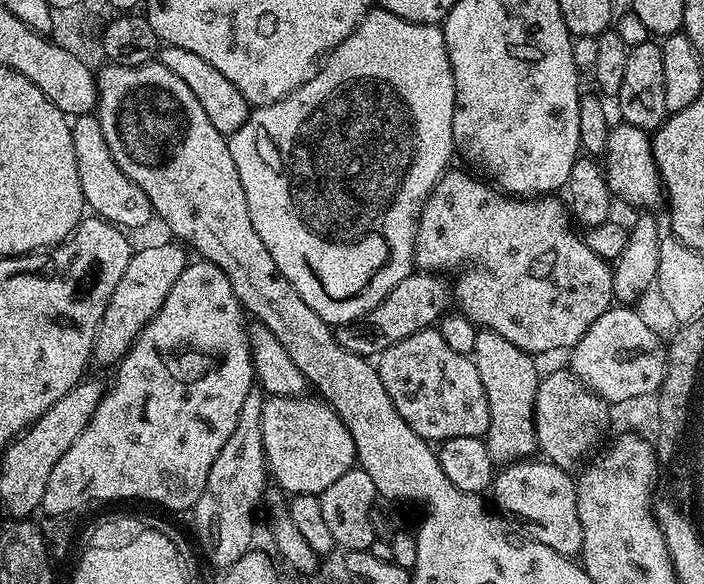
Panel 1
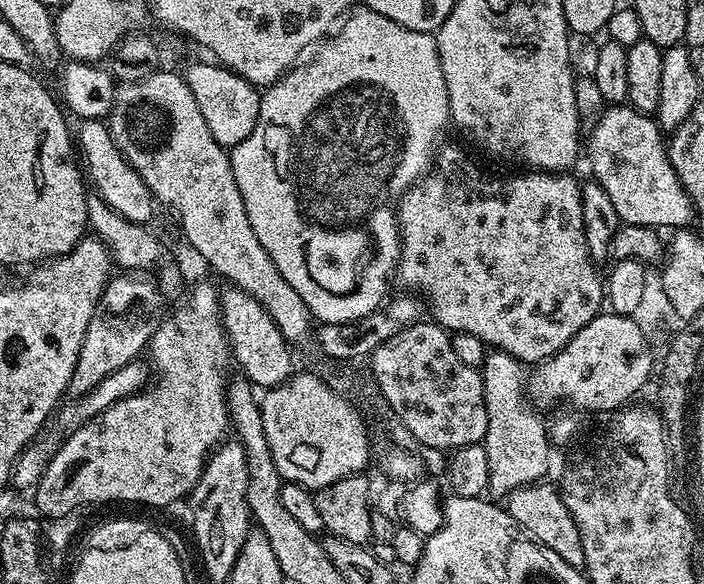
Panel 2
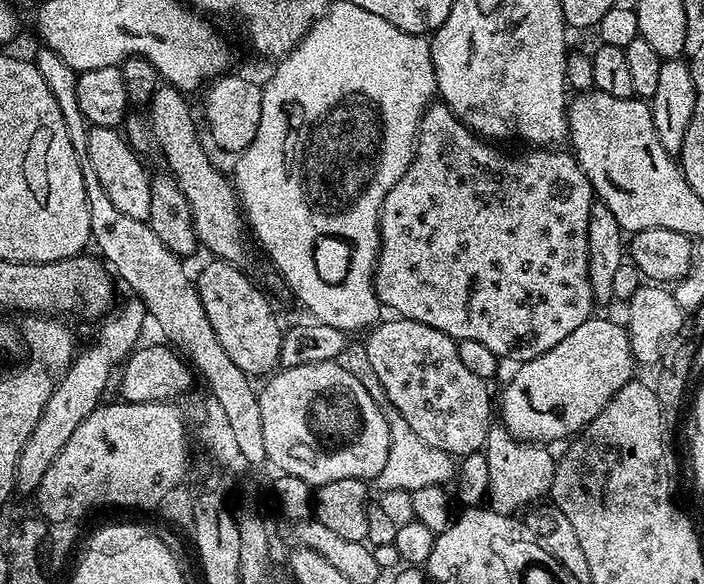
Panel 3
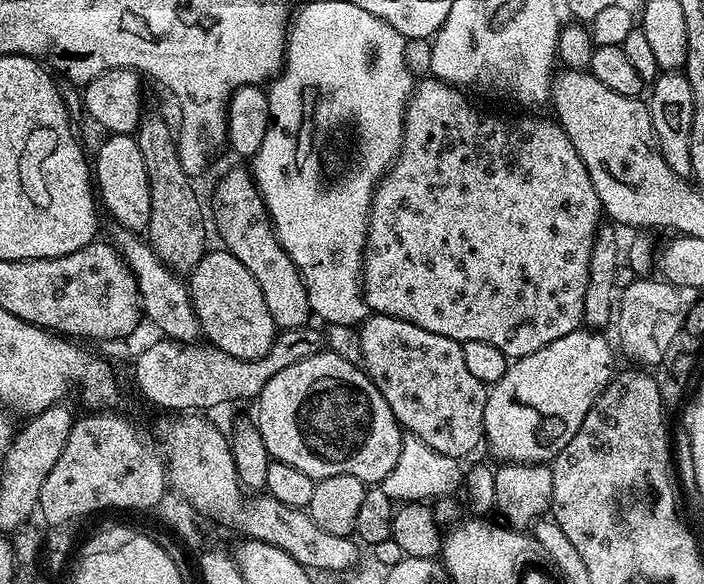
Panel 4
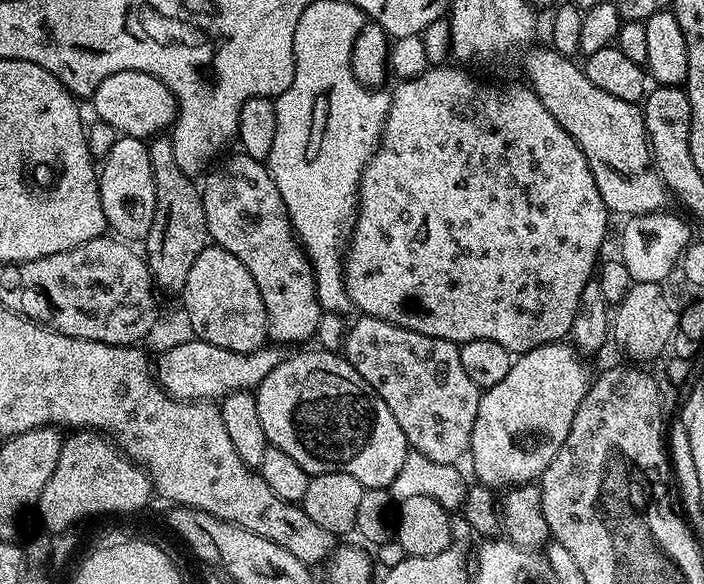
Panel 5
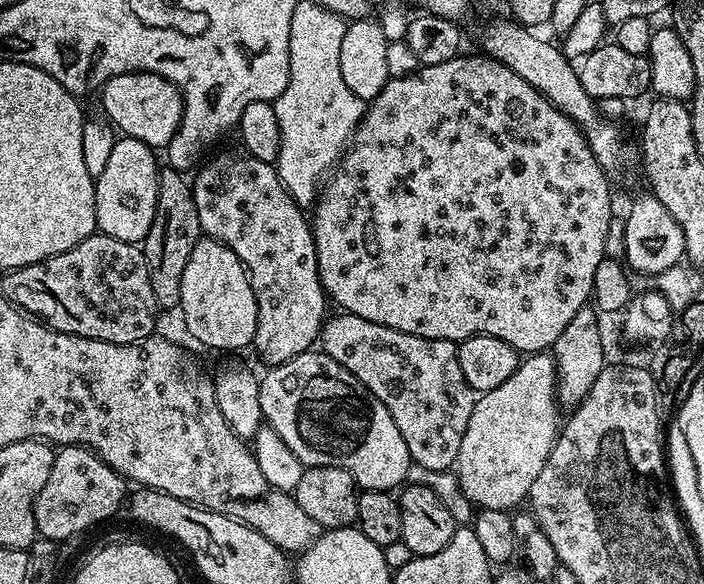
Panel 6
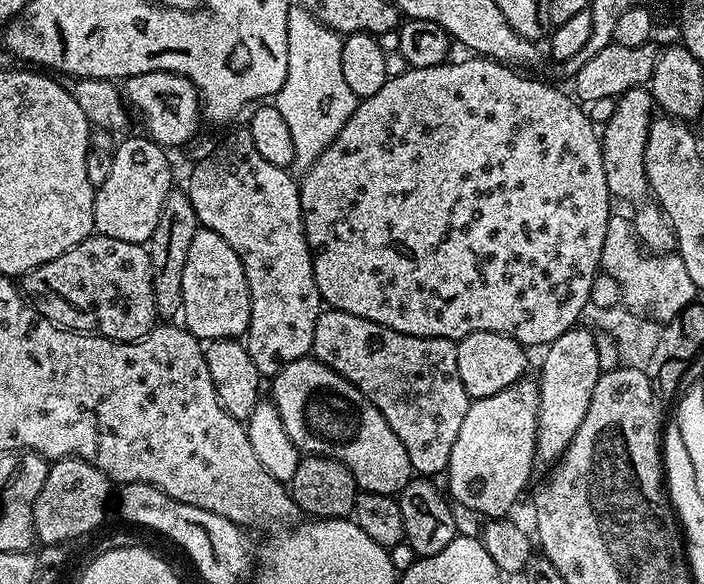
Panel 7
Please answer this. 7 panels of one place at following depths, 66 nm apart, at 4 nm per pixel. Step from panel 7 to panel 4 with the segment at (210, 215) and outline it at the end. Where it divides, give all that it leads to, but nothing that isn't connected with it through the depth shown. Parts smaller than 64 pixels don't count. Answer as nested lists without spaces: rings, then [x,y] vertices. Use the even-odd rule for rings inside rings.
[[[245,167],[228,171],[221,178],[214,198],[218,201],[216,228],[220,231],[221,242],[224,243],[221,245],[227,252],[234,254],[234,258],[238,258],[238,262],[242,262],[242,266],[246,266],[246,270],[250,270],[250,274],[254,274],[254,278],[258,282],[258,290],[262,290],[262,298],[266,298],[266,310],[270,310],[270,318],[274,318],[277,329],[305,327],[311,321],[308,319],[313,319],[314,313],[310,306],[310,298],[306,294],[304,279],[294,266],[290,254],[286,254],[286,250],[282,250],[282,246],[278,242],[276,230],[272,227],[272,221],[268,216],[268,208],[257,189],[256,181],[251,176],[251,171]]]

